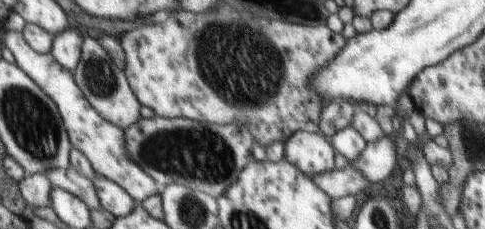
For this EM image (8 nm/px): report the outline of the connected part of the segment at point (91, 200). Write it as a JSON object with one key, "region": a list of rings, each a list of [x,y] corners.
{"region":[[[50,168],[45,173],[53,187],[60,187],[79,197],[90,209],[102,209],[93,180],[84,178],[72,168]]]}

